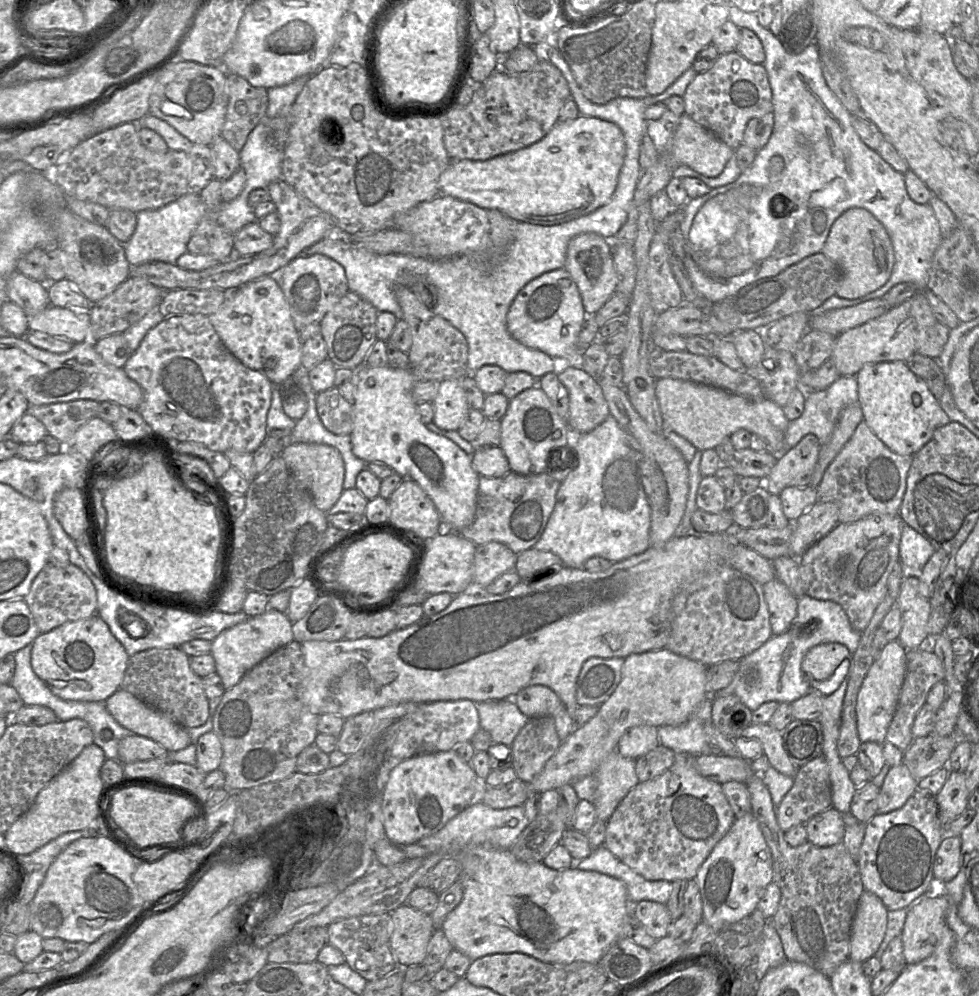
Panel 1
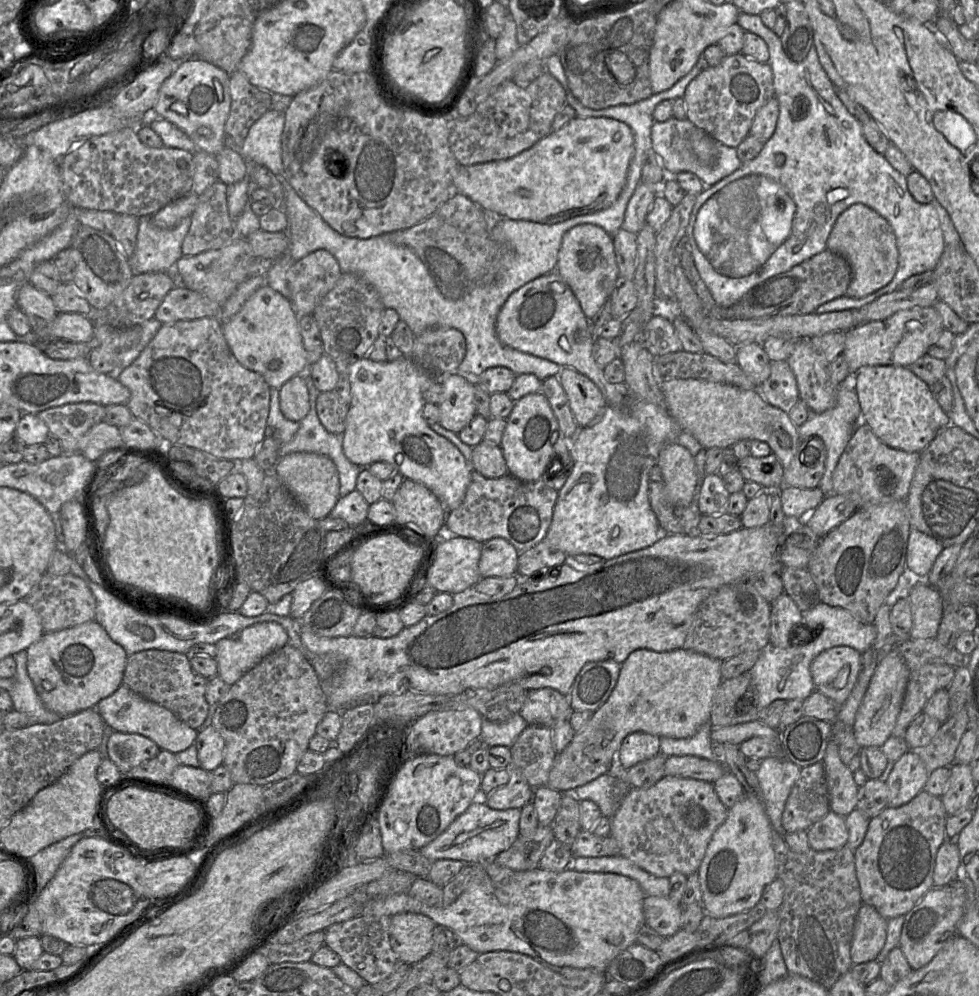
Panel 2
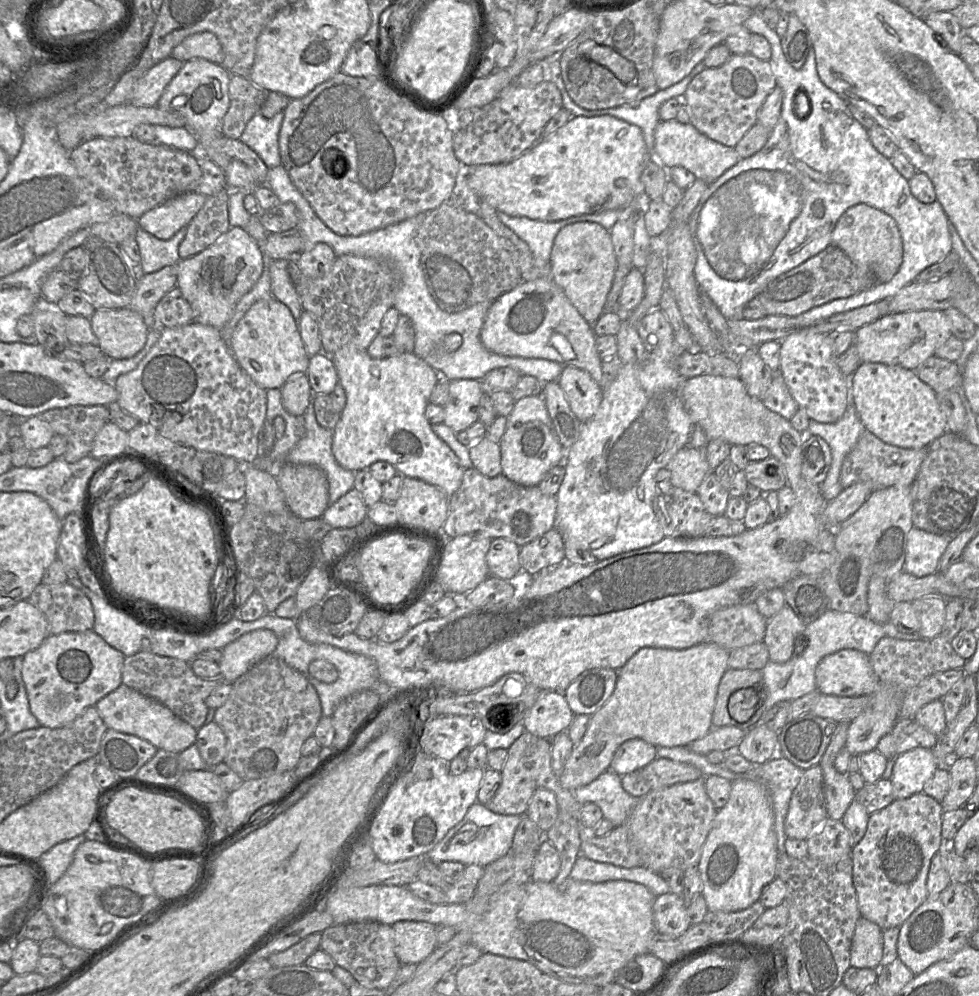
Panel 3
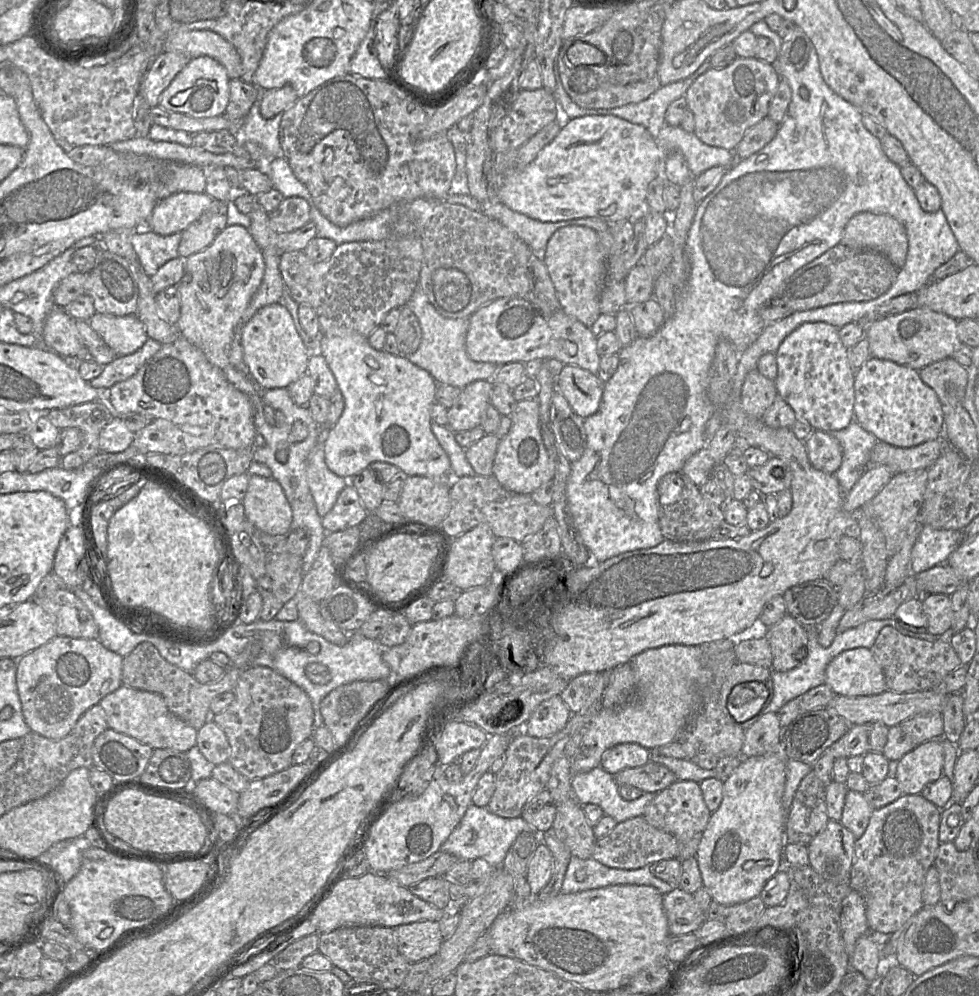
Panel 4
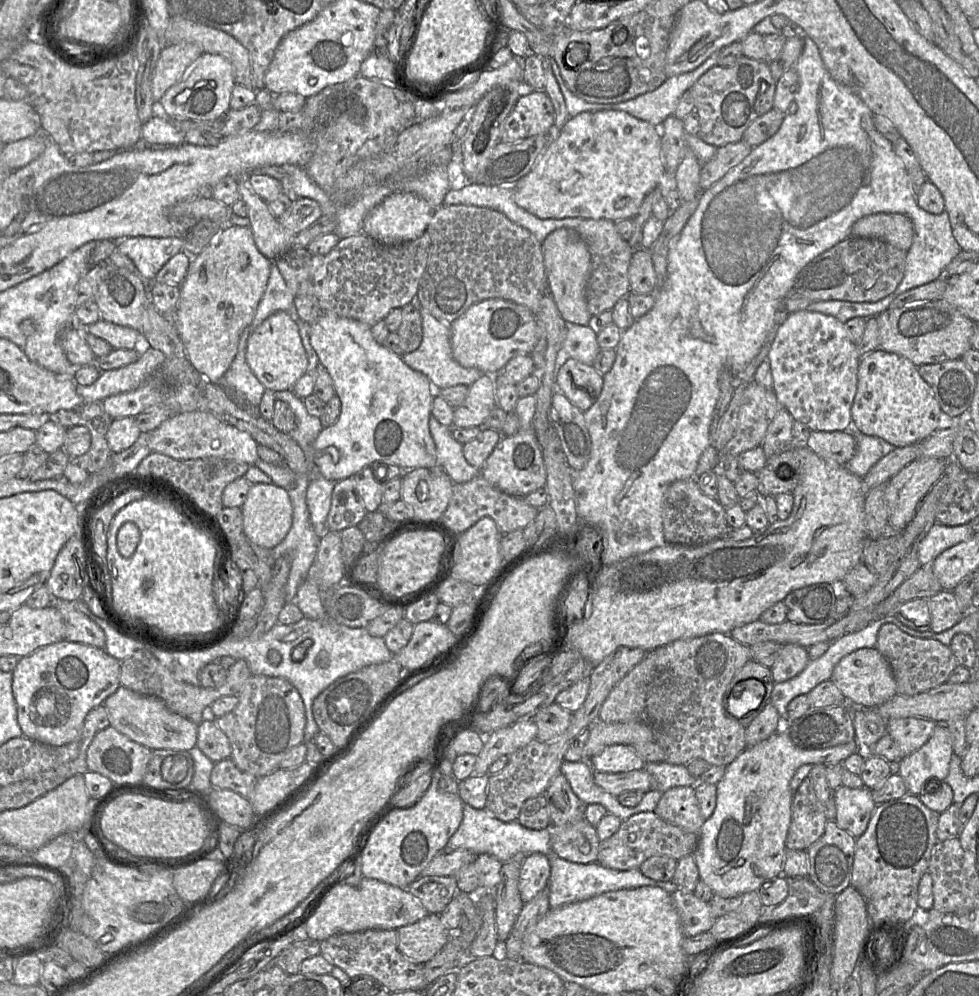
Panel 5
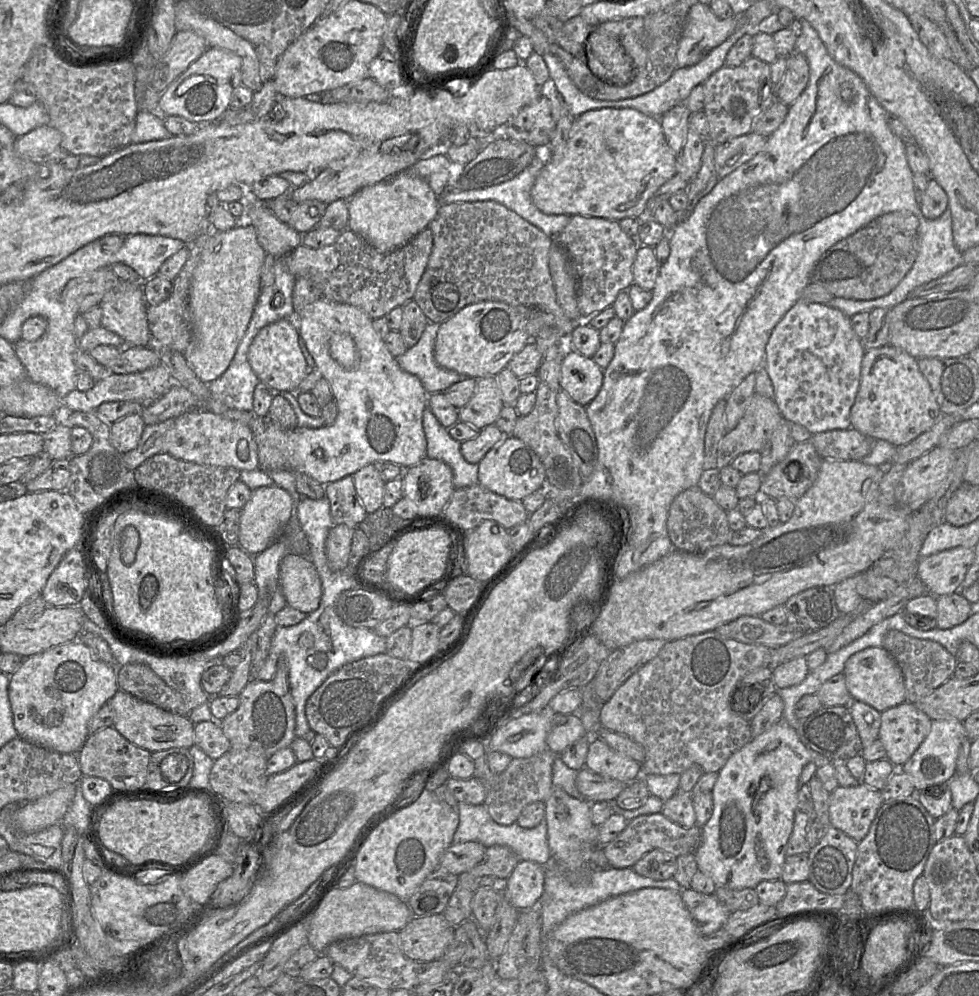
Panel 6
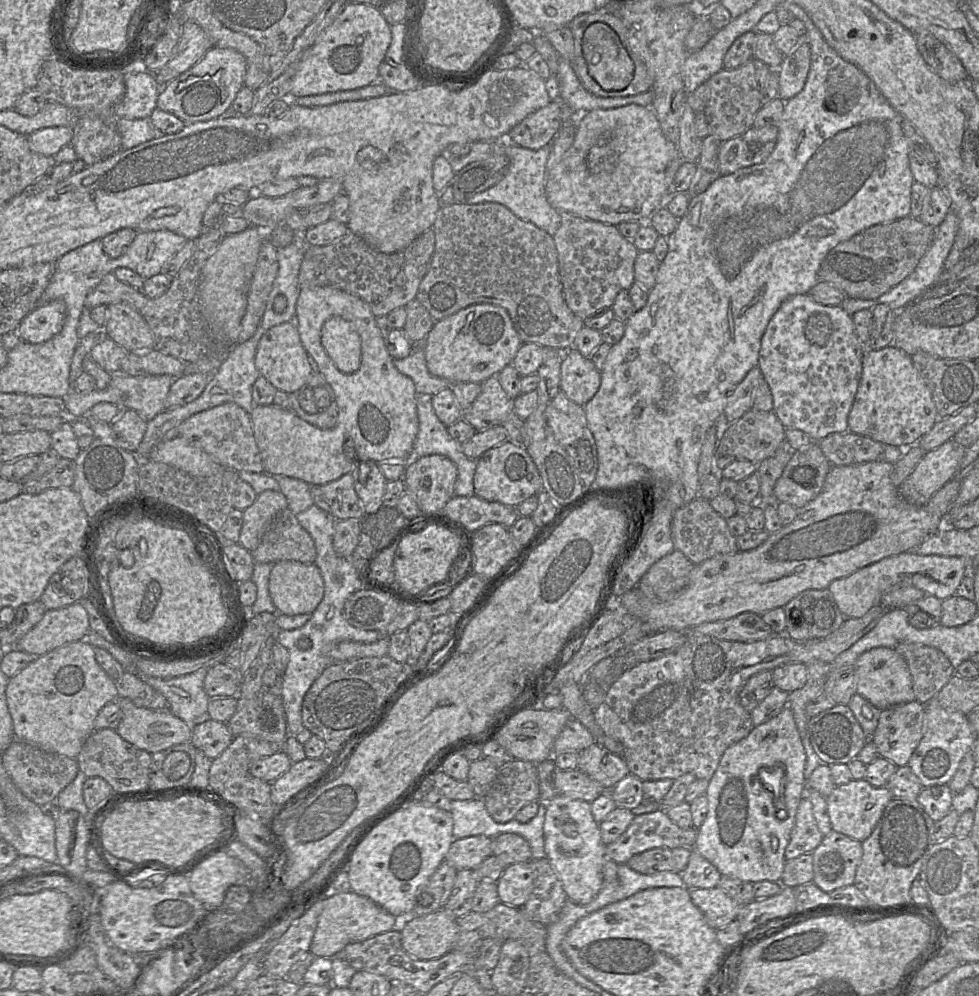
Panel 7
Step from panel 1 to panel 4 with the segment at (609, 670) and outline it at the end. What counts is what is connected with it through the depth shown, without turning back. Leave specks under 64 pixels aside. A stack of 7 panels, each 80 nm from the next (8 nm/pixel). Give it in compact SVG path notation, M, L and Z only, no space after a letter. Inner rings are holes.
M589 672L569 681L560 697L574 714L601 705L605 688L605 676L602 673Z

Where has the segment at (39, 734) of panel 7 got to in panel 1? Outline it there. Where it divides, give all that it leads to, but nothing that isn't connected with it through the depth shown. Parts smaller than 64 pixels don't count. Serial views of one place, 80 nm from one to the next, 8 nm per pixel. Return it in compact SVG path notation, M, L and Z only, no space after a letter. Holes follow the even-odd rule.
M98 616L68 621L32 642L31 667L57 697L66 701L105 702L121 687L129 656Z

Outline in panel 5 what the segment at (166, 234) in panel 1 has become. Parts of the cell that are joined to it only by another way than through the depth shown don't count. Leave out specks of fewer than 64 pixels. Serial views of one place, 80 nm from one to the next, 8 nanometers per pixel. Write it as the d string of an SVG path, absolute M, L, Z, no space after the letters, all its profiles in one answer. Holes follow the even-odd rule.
M132 236L114 240L116 249L128 256L137 268L137 274L145 281L152 281L175 254L184 251L182 237Z

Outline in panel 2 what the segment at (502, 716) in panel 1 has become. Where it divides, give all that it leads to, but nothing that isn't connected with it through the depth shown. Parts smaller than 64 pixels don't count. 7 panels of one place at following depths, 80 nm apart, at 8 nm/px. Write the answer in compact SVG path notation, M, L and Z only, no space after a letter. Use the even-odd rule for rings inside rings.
M514 714L508 721L494 723L482 717L480 740L484 746L505 746L511 748L528 723L520 715Z

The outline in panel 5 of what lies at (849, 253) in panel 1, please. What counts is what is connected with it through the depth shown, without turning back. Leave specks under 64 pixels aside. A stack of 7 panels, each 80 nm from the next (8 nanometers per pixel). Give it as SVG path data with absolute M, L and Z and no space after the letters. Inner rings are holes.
M876 213L857 220L851 236L881 239L907 252L913 241L914 227L909 217L898 213Z

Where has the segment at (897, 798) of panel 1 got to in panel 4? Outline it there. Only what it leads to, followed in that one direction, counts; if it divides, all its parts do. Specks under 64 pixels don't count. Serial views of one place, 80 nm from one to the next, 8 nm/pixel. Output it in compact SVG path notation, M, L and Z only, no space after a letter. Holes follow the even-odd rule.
M934 738L918 745L898 761L895 778L899 782L903 794L920 794L927 784L944 775L943 767L944 749L941 738Z

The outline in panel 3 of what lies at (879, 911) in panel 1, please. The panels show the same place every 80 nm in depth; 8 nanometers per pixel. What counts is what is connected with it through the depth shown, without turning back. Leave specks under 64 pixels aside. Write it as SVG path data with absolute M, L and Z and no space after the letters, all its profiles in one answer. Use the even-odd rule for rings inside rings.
M860 917L850 947L850 966L874 969L883 954L883 931L875 923Z

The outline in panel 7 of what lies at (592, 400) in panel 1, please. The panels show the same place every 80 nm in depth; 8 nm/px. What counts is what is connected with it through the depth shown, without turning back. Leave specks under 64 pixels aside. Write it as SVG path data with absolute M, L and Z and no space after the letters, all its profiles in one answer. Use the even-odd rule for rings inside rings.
M572 347L568 349L567 356L561 364L560 390L573 402L584 406L599 390L601 374L592 360L584 357L579 350Z

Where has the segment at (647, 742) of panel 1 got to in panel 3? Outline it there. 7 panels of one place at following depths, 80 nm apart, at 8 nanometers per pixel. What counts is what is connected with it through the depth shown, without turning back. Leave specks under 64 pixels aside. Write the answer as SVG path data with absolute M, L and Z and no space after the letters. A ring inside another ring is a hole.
M639 738L630 739L615 751L610 770L622 777L633 771L640 771L657 758L657 747Z

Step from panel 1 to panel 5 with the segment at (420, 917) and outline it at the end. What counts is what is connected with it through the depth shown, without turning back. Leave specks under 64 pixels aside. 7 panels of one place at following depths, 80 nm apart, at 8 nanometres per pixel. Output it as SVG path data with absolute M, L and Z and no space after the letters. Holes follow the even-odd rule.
M429 914L413 924L398 928L397 935L399 951L412 962L424 964L442 950L451 933L442 924L439 914Z

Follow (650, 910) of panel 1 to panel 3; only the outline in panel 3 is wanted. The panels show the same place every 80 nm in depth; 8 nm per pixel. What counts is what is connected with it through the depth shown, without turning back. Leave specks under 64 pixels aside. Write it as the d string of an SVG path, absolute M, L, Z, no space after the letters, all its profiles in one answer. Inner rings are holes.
M669 892L656 896L653 905L655 931L681 936L691 926L686 907L682 895Z

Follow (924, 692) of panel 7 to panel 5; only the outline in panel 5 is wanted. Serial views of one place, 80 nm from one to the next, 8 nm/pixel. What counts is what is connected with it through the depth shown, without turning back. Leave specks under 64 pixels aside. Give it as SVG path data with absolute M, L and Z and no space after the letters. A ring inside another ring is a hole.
M884 624L875 647L887 660L896 682L897 694L913 696L948 681L958 662L949 646L934 639L921 639L902 632L893 624Z

